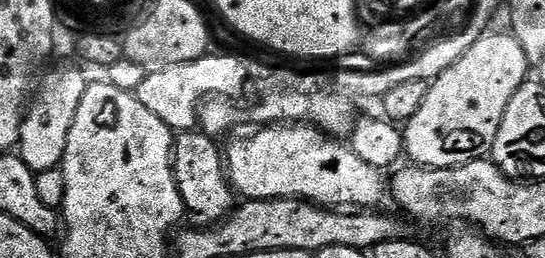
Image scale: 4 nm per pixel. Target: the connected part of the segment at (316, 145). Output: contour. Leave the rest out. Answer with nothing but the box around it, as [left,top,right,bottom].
[227,123,387,211]

